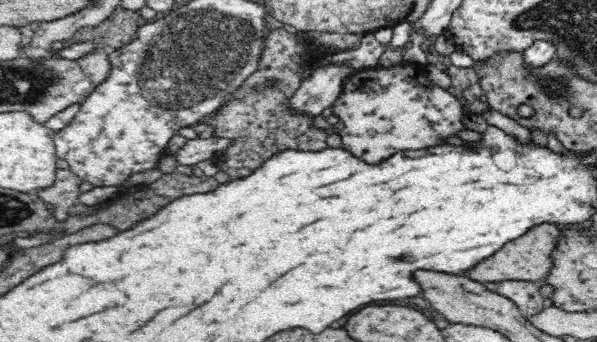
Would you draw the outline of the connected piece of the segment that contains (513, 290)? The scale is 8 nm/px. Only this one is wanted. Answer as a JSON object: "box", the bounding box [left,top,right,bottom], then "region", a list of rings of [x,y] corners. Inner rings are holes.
{"box":[490,280,544,316],"region":[[[525,280],[500,281],[490,286],[496,294],[501,294],[512,300],[525,316],[534,316],[542,312],[544,299],[540,295],[539,283],[526,282]]]}

